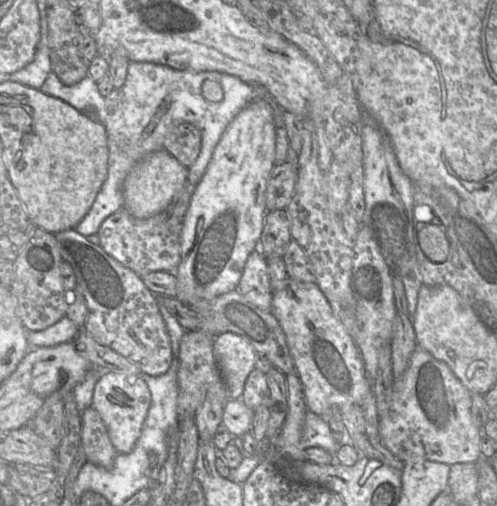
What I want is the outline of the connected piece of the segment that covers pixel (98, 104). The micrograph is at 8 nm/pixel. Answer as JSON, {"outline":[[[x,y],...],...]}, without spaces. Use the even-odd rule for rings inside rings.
{"outline":[[[130,61],[128,64],[126,78],[121,86],[124,94],[123,108],[116,113],[106,111],[104,97],[99,93],[96,82],[88,75],[78,83],[67,86],[51,71],[40,89],[45,94],[60,98],[91,116],[102,125],[105,132],[106,172],[90,209],[74,227],[74,230],[85,237],[96,234],[103,220],[123,207],[124,178],[142,157],[164,149],[164,139],[173,121],[188,121],[195,125],[201,134],[200,152],[195,162],[187,168],[187,184],[195,189],[206,171],[214,148],[233,118],[253,101],[264,100],[271,107],[272,102],[275,102],[264,87],[245,83],[226,72],[174,69],[164,64],[137,61]],[[205,79],[219,83],[223,91],[220,101],[210,101],[203,97],[201,85]]]}

